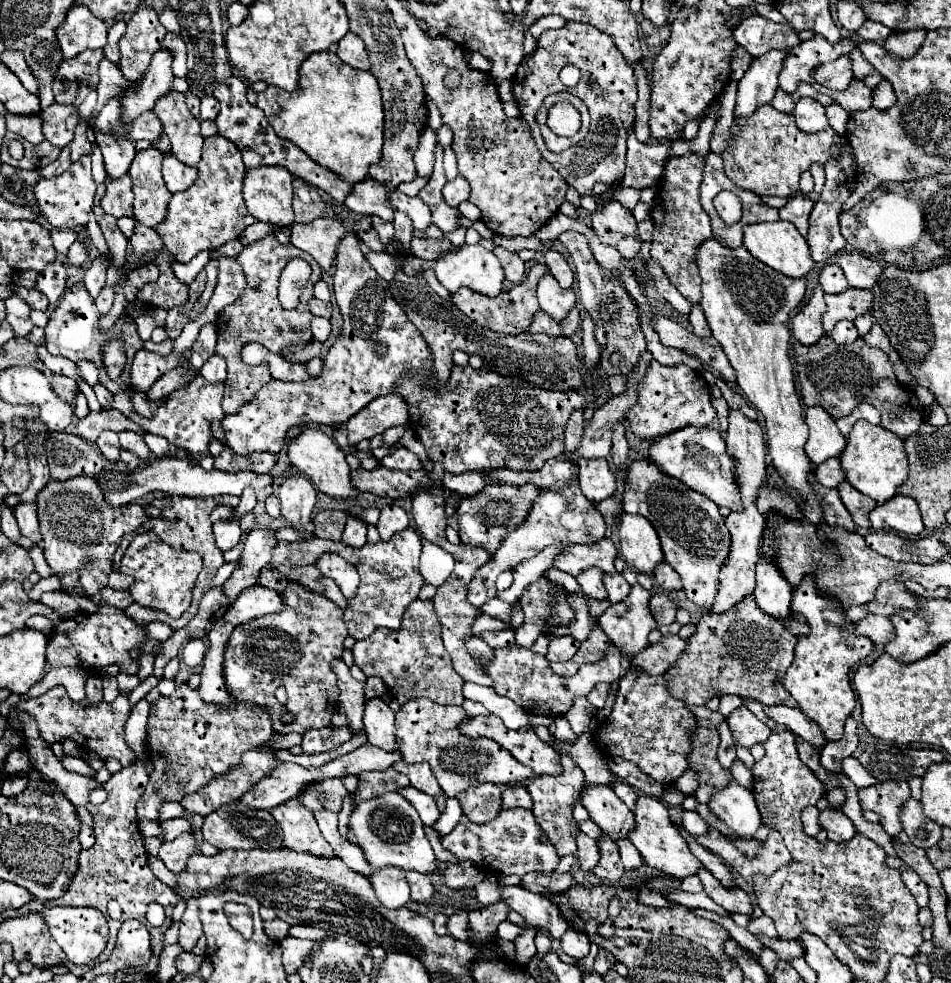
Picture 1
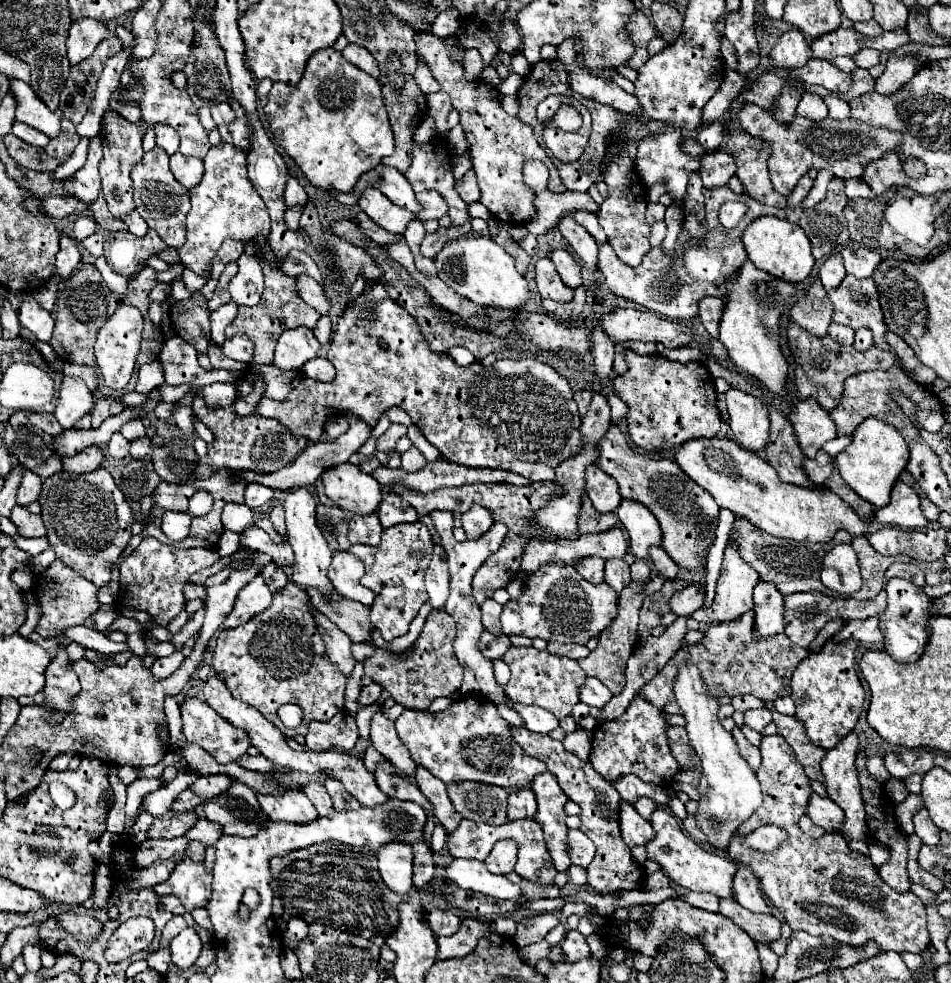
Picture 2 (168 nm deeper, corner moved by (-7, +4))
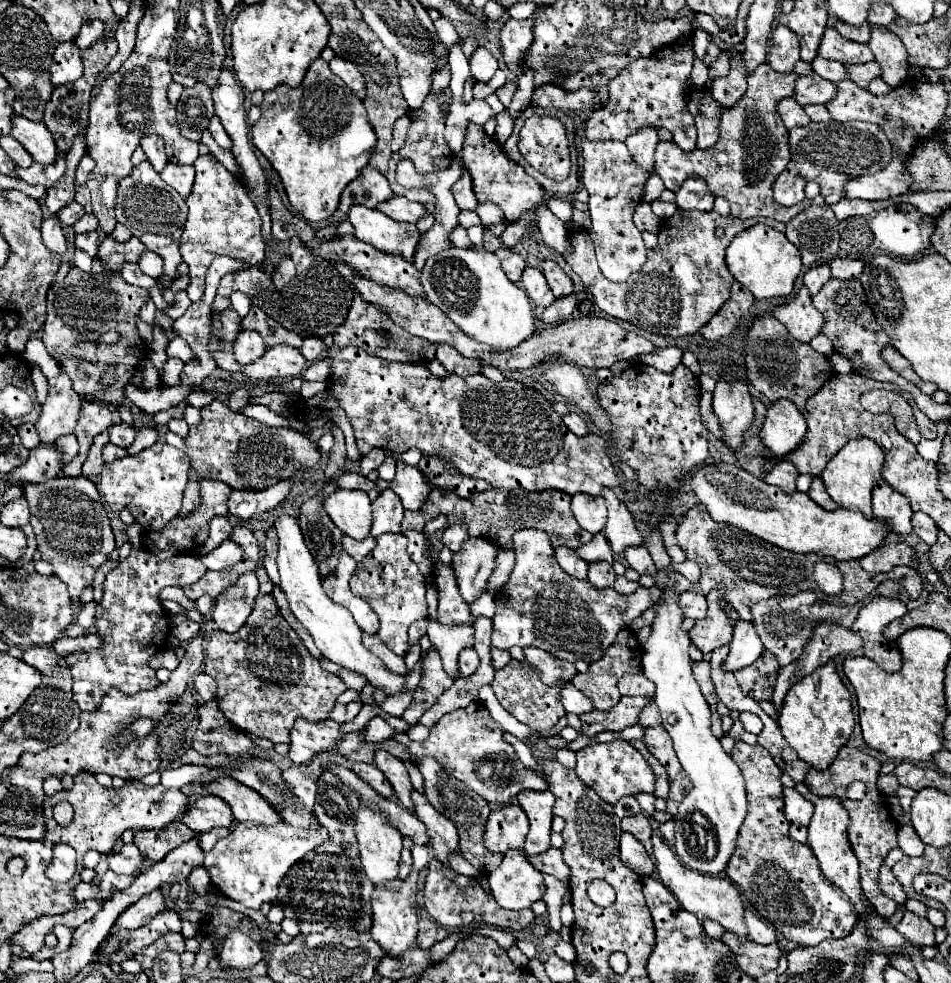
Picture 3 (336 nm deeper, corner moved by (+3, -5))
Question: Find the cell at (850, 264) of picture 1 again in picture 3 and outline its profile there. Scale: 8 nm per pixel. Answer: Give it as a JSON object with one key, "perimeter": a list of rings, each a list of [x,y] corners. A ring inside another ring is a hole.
{"perimeter":[[[832,258],[830,270],[832,270],[832,278],[842,278],[842,280],[860,278],[860,272],[864,270],[864,262],[852,258]]]}

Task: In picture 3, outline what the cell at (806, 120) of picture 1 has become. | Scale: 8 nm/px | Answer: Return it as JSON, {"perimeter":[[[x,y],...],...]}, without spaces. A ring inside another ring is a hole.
{"perimeter":[[[784,98],[778,102],[776,112],[780,114],[786,130],[792,130],[794,126],[806,126],[810,122],[810,118],[806,116],[804,108],[794,100],[794,98]]]}

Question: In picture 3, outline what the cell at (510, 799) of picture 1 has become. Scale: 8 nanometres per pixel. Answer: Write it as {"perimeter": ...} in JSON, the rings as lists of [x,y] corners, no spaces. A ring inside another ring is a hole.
{"perimeter":[[[518,804],[502,806],[492,812],[484,826],[484,846],[490,852],[506,854],[508,850],[524,850],[528,834],[528,818]]]}

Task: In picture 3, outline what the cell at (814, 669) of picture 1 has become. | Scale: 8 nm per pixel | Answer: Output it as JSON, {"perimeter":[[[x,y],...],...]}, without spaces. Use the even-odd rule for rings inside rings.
{"perimeter":[[[832,660],[826,666],[820,666],[812,674],[804,676],[798,684],[794,684],[788,690],[782,710],[778,714],[778,726],[786,742],[812,768],[826,770],[834,762],[836,754],[852,734],[854,714],[852,714],[850,692],[840,680]]]}

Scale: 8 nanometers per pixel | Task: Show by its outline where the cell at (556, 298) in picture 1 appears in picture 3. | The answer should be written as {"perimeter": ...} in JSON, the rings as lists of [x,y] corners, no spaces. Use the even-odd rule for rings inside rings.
{"perimeter":[[[526,266],[524,274],[522,274],[522,288],[526,290],[528,298],[536,304],[536,306],[550,306],[554,302],[554,294],[546,284],[544,274],[538,268]]]}

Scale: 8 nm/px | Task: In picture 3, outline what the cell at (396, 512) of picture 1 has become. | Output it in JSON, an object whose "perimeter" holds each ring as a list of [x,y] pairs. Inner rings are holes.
{"perimeter":[[[386,488],[380,492],[380,496],[372,502],[372,514],[374,514],[374,524],[372,524],[372,536],[380,536],[386,532],[400,532],[404,508],[400,498]]]}

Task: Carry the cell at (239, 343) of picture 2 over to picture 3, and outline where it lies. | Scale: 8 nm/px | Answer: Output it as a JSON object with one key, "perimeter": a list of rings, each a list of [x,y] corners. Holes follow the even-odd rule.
{"perimeter":[[[242,330],[238,334],[238,340],[234,344],[234,356],[240,364],[250,364],[258,358],[262,358],[266,352],[264,340],[260,338],[260,334],[252,332],[252,330]]]}

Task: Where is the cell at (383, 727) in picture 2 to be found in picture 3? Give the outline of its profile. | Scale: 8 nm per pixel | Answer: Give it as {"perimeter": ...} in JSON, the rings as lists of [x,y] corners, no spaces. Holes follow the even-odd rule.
{"perimeter":[[[378,750],[376,756],[374,756],[374,764],[376,764],[376,768],[380,768],[380,770],[386,774],[386,778],[388,778],[388,782],[392,784],[394,794],[396,794],[396,798],[400,800],[400,804],[402,804],[406,810],[414,812],[414,804],[412,804],[412,798],[410,798],[410,794],[412,794],[414,788],[412,788],[412,782],[410,782],[410,778],[408,778],[408,772],[406,772],[404,762],[400,762],[398,758],[390,756],[390,754],[384,752],[384,750]]]}

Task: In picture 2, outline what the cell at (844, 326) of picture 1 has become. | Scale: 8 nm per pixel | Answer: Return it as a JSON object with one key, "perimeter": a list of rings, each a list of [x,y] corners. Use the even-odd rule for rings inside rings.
{"perimeter":[[[832,323],[828,327],[828,335],[832,339],[836,339],[840,345],[854,345],[854,329],[846,327],[846,325],[838,325],[838,323]]]}

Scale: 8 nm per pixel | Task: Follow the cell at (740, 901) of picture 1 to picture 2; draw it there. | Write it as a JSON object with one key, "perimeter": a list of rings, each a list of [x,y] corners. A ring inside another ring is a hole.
{"perimeter":[[[732,897],[720,899],[720,913],[742,927],[756,943],[770,943],[780,937],[780,921],[774,915],[750,913]]]}

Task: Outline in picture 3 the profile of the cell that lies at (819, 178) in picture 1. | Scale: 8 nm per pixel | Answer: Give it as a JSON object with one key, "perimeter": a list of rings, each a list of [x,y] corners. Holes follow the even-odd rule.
{"perimeter":[[[768,64],[758,66],[748,76],[748,90],[738,100],[736,106],[722,112],[722,126],[718,142],[708,150],[694,148],[692,152],[684,152],[674,142],[658,142],[656,146],[656,162],[654,172],[664,180],[666,188],[676,192],[682,182],[690,176],[700,176],[708,182],[708,188],[714,196],[722,196],[730,202],[734,218],[774,218],[778,222],[792,220],[798,212],[802,212],[809,204],[824,204],[821,195],[809,200],[805,199],[792,208],[784,208],[776,204],[772,198],[772,186],[778,178],[778,172],[784,172],[786,162],[790,162],[788,130],[776,114],[776,104],[782,98],[794,96],[796,74],[780,74],[772,70]]]}

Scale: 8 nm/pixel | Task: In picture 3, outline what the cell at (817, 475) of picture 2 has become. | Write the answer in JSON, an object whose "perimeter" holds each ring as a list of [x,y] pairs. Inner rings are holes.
{"perimeter":[[[780,460],[780,462],[776,462],[776,466],[774,466],[764,478],[760,478],[760,480],[766,482],[766,484],[772,484],[772,486],[778,486],[778,488],[784,490],[786,494],[792,494],[792,492],[796,490],[796,486],[794,486],[796,478],[798,478],[798,470],[796,470],[790,462]]]}

